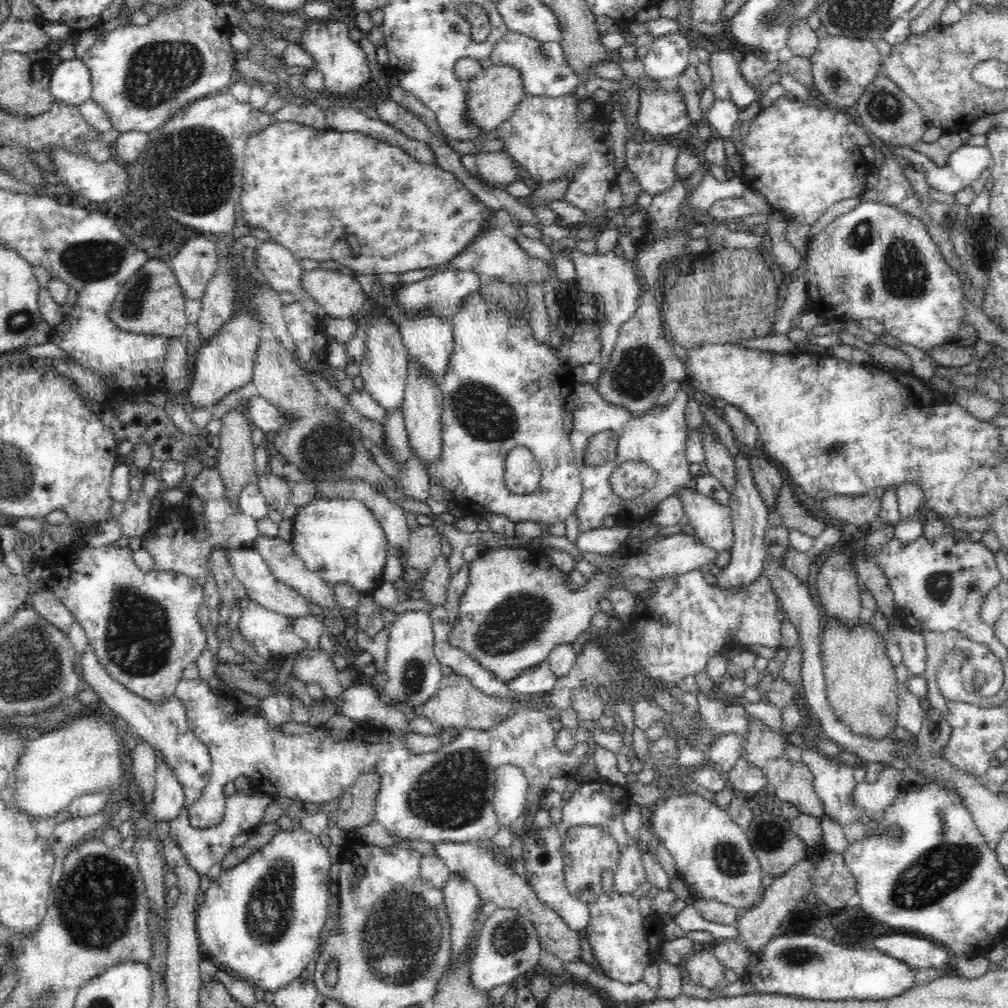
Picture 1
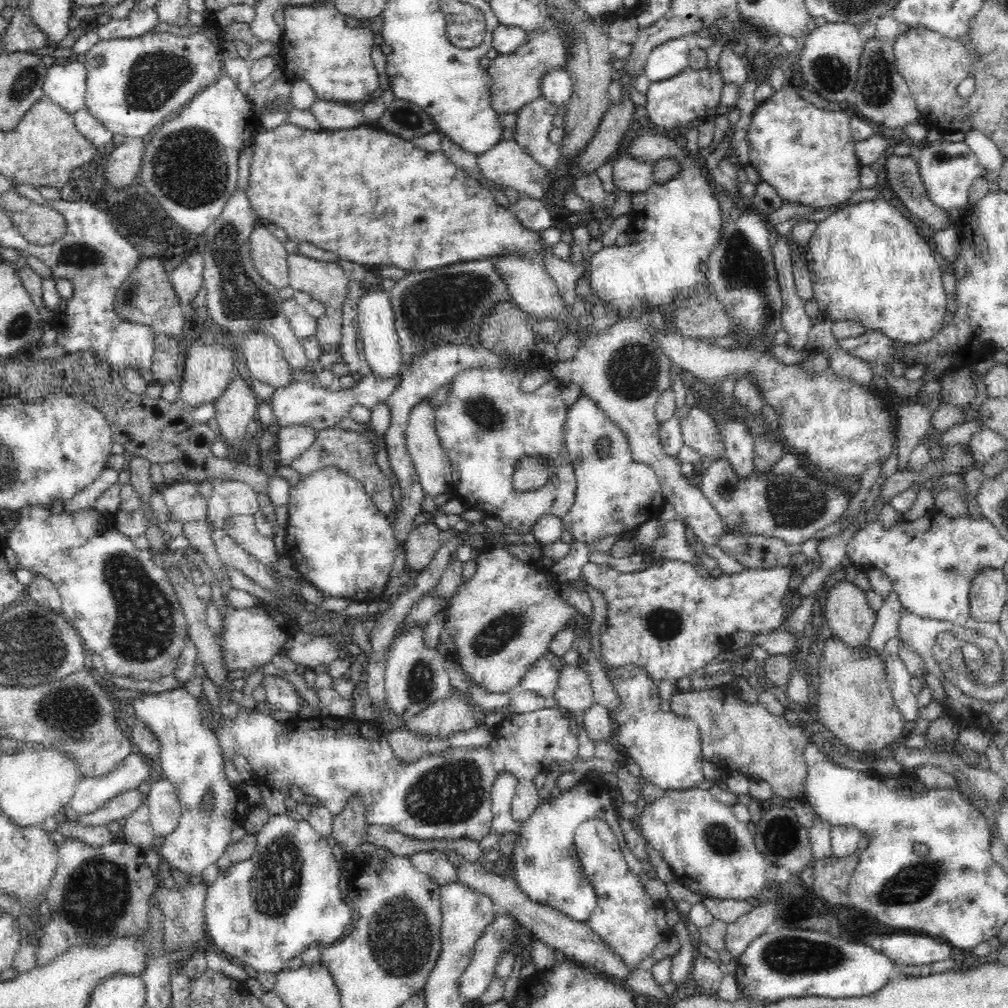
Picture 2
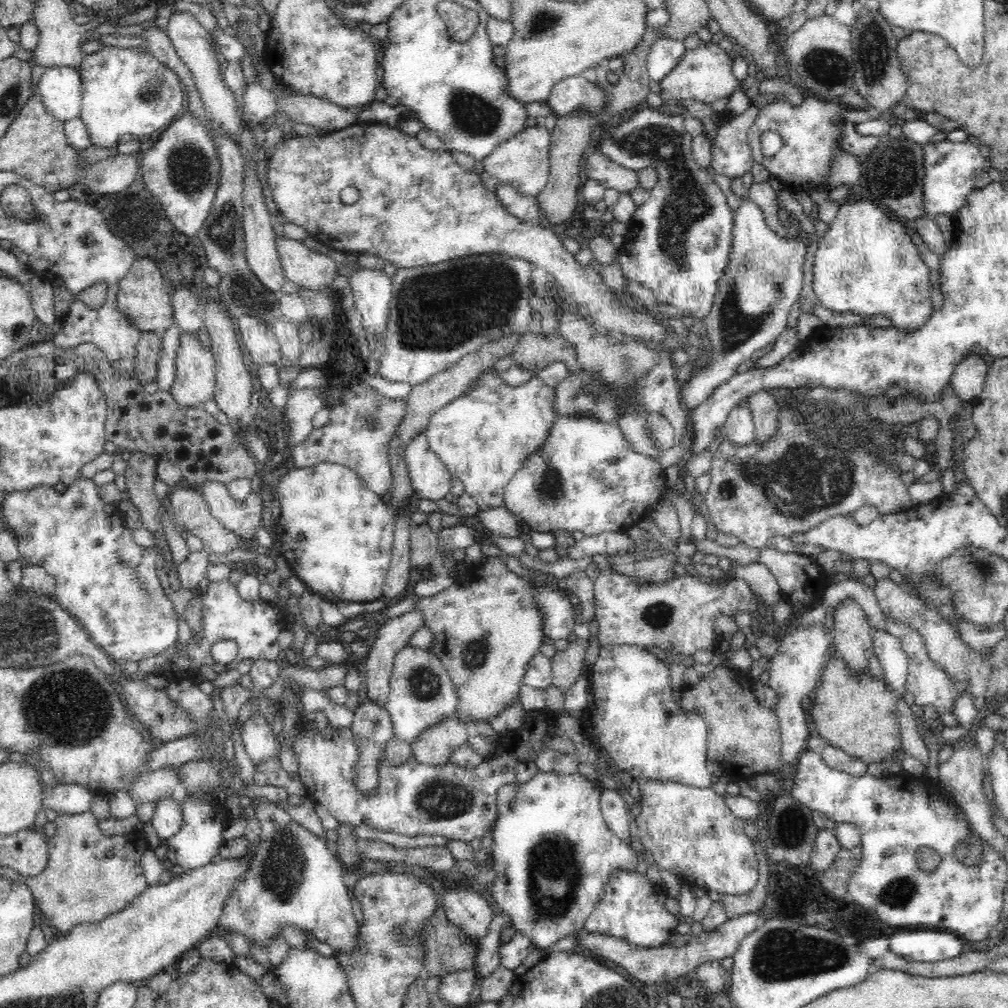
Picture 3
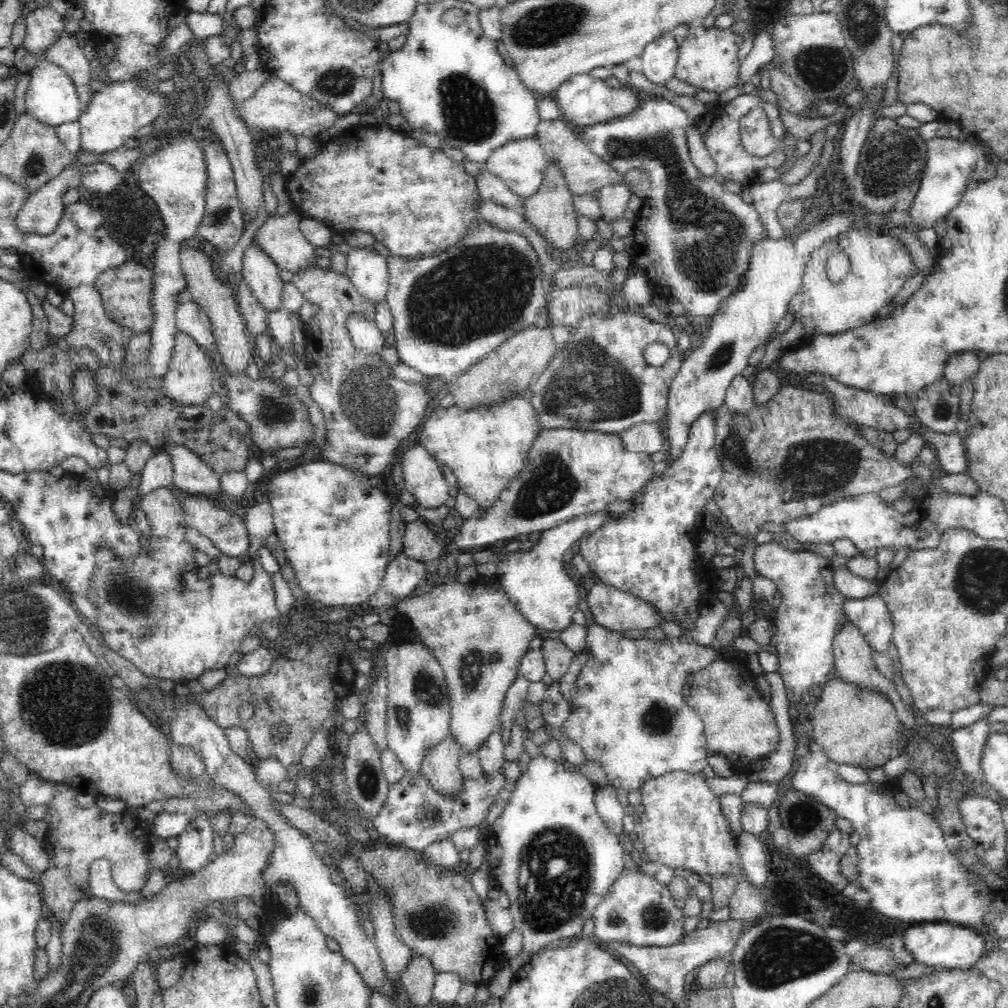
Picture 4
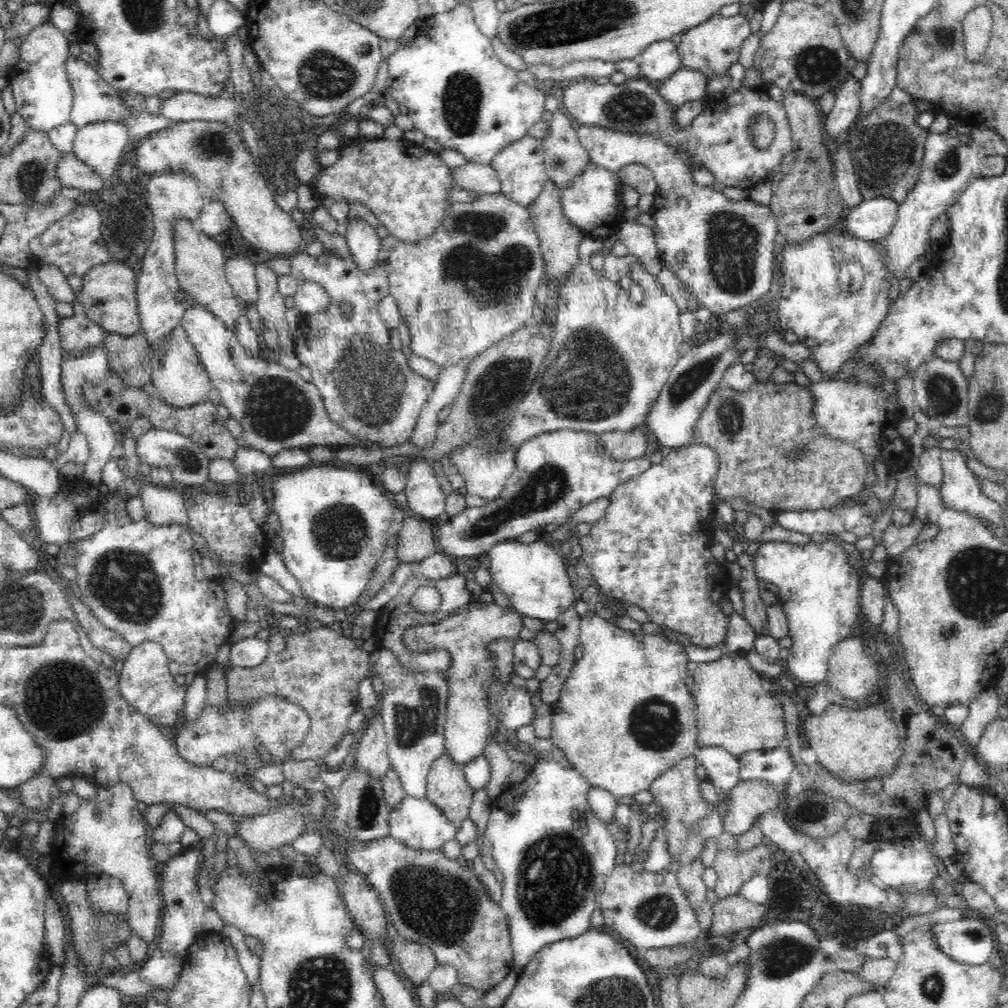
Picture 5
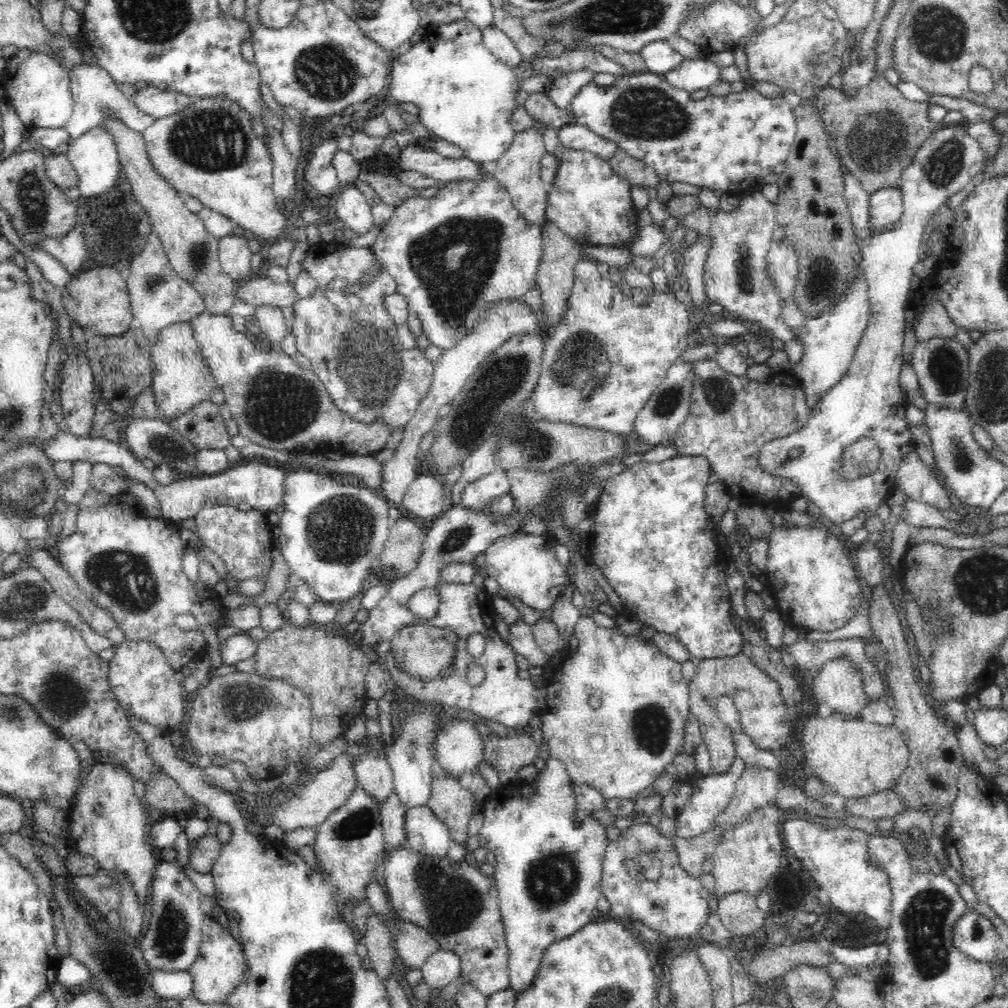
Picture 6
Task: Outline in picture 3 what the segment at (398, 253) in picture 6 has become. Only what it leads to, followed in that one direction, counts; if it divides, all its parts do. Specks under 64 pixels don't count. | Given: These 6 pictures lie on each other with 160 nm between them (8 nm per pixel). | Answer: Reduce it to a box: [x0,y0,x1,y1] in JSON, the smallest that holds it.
[378,251,534,387]

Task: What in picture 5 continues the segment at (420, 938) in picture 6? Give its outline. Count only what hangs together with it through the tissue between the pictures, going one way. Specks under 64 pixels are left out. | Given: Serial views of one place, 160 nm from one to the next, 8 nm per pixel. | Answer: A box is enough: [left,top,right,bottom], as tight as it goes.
[392,938,437,987]

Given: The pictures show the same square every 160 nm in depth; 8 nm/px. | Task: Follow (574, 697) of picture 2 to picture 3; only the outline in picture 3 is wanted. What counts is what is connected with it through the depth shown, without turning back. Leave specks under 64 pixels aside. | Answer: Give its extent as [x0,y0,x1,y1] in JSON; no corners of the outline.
[552,637,588,693]

